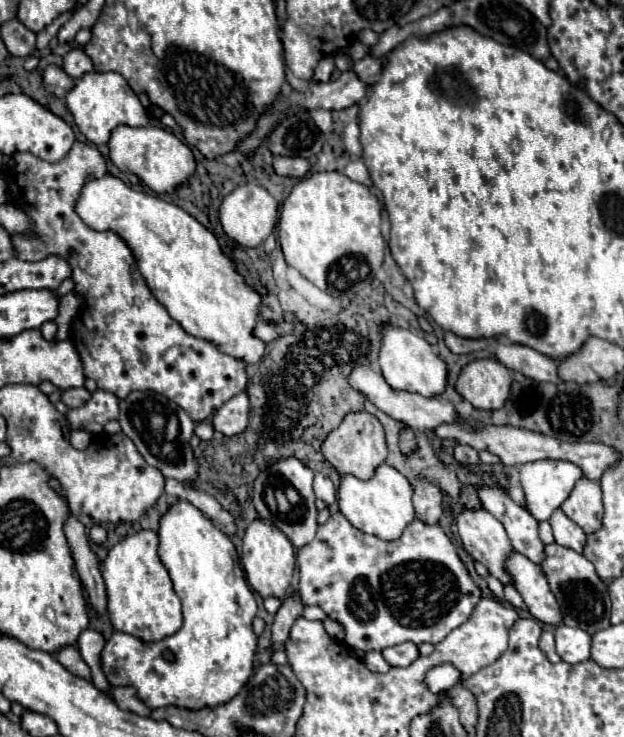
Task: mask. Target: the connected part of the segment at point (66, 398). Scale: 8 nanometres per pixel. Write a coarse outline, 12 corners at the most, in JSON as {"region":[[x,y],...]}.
{"region":[[68,388],[60,400],[68,408],[82,406],[90,398],[86,388]]}

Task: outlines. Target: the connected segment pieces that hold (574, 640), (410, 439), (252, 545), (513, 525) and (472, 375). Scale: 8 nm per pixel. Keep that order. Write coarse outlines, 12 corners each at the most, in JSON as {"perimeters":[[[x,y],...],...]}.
{"perimeters":[[[556,626],[558,656],[568,664],[590,658],[590,634]],[[410,426],[398,432],[398,446],[404,456],[418,450],[416,432]],[[256,518],[242,542],[248,584],[262,598],[284,598],[294,546]],[[478,486],[512,548],[538,564],[538,522],[504,488]],[[492,358],[472,360],[456,382],[480,410],[502,408],[510,370]]]}

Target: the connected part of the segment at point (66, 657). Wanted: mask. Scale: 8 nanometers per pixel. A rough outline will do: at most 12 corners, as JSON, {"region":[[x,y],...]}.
{"region":[[64,646],[54,658],[72,674],[90,678],[76,646]]}

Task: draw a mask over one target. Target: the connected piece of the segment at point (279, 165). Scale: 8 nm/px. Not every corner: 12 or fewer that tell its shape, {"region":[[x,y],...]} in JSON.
{"region":[[274,156],[274,172],[302,178],[310,170],[306,158]]}

